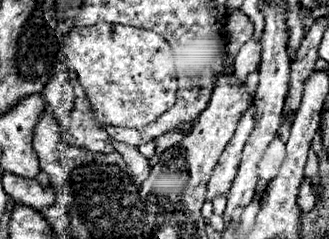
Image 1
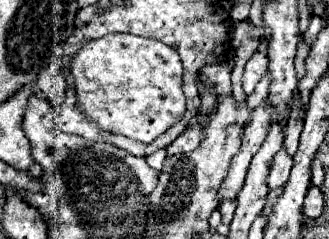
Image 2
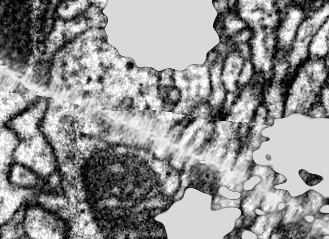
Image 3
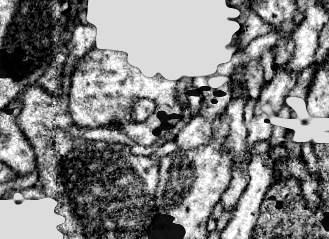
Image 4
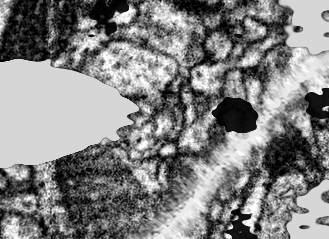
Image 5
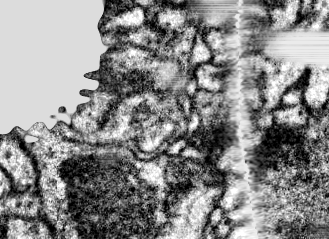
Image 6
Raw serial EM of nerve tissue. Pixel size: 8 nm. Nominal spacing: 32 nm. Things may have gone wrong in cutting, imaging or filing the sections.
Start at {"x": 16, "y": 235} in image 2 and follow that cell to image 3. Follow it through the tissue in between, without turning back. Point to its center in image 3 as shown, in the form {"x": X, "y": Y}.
{"x": 46, "y": 231}

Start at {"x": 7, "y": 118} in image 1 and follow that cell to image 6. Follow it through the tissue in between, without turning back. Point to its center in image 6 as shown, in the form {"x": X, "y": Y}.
{"x": 15, "y": 161}

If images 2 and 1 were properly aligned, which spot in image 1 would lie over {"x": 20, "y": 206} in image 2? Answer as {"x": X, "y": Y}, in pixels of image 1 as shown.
{"x": 28, "y": 217}

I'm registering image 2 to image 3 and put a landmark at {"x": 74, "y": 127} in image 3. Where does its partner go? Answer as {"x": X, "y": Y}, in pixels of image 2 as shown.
{"x": 52, "y": 123}

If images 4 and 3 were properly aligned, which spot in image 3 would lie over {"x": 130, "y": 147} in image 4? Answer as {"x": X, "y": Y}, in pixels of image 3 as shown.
{"x": 153, "y": 148}

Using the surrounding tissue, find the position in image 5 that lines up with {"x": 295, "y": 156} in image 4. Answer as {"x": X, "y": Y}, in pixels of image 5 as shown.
{"x": 299, "y": 150}

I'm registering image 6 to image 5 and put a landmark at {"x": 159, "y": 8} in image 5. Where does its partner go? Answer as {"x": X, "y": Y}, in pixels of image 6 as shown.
{"x": 165, "y": 9}

